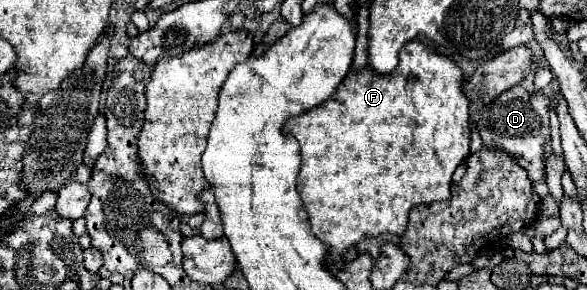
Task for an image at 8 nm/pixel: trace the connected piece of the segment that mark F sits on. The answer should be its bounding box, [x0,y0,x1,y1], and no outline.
[285,41,469,263]

